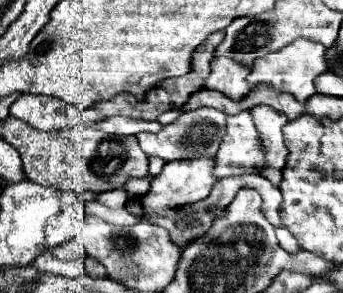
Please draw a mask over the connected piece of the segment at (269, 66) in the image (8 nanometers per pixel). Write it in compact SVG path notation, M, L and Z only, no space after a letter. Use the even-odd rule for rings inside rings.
M297 39L295 43L283 47L283 49L275 51L275 53L271 53L271 55L265 55L265 57L257 59L253 63L251 73L247 75L247 83L251 83L251 87L257 87L261 83L269 85L275 91L291 93L295 99L299 99L303 103L303 101L307 101L315 93L313 79L317 75L321 75L323 71L327 71L327 65L325 65L325 47L321 43L315 43L315 41Z

